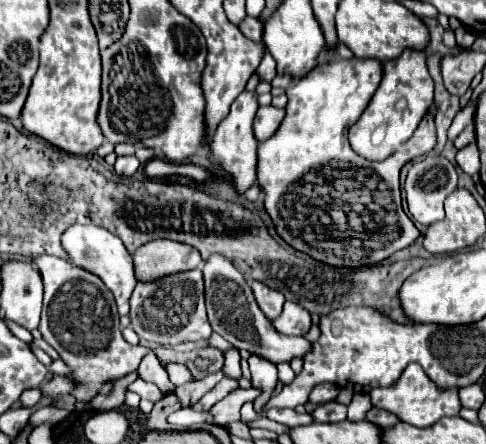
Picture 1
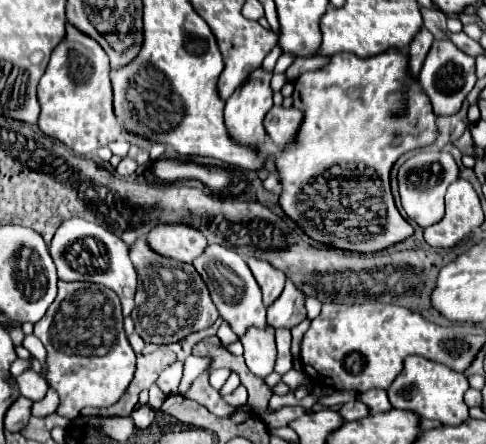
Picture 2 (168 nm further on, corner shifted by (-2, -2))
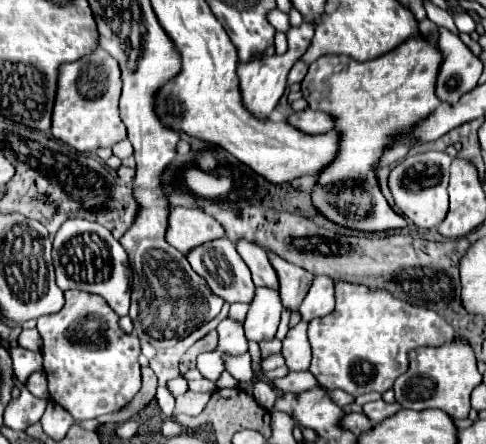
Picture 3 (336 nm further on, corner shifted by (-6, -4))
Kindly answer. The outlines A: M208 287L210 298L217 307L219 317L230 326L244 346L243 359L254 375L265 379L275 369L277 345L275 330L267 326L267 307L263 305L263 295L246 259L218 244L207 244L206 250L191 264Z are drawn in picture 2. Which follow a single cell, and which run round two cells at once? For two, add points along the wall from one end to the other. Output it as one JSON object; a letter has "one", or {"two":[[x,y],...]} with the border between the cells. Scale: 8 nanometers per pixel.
{"A":{"two":[[268,328],[256,329],[252,327],[241,340]]}}

